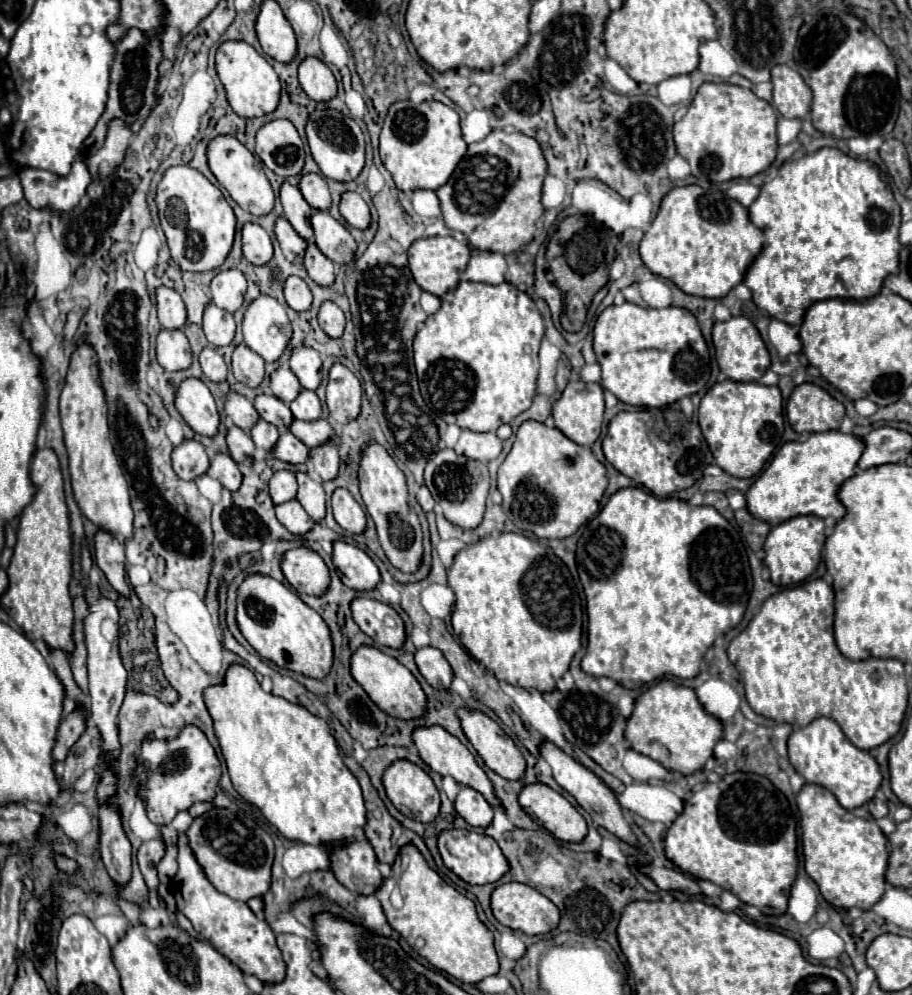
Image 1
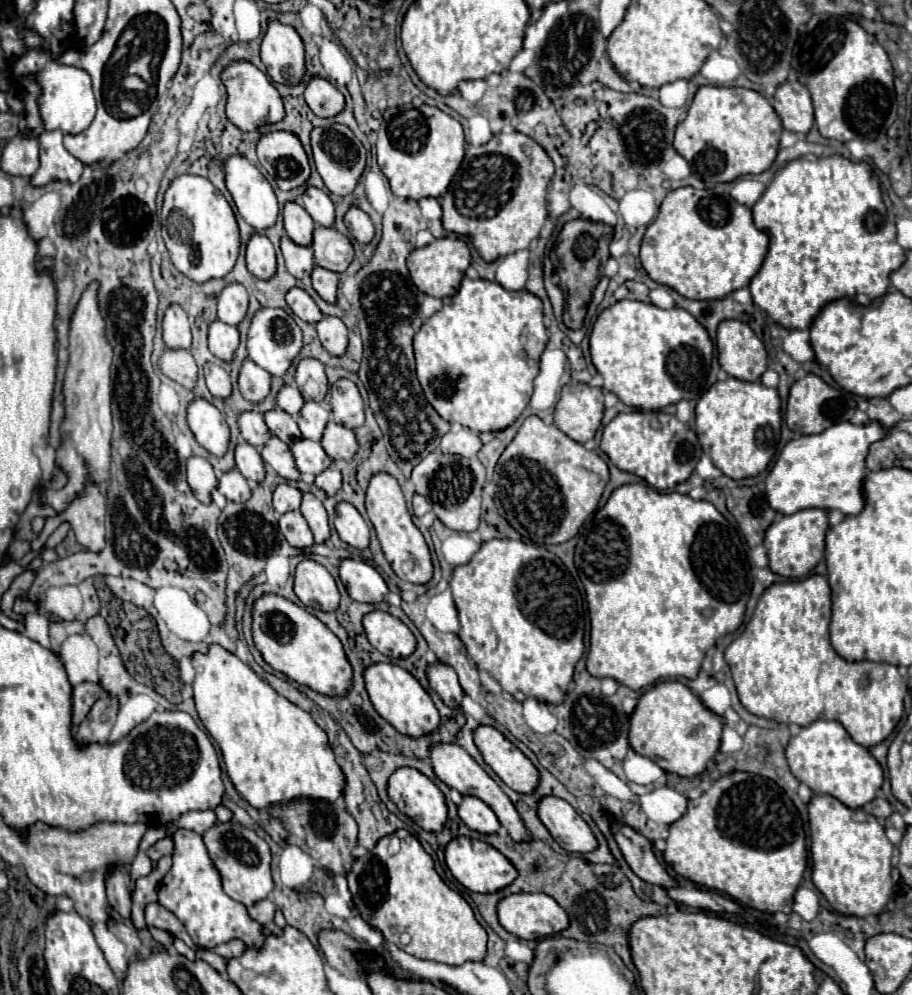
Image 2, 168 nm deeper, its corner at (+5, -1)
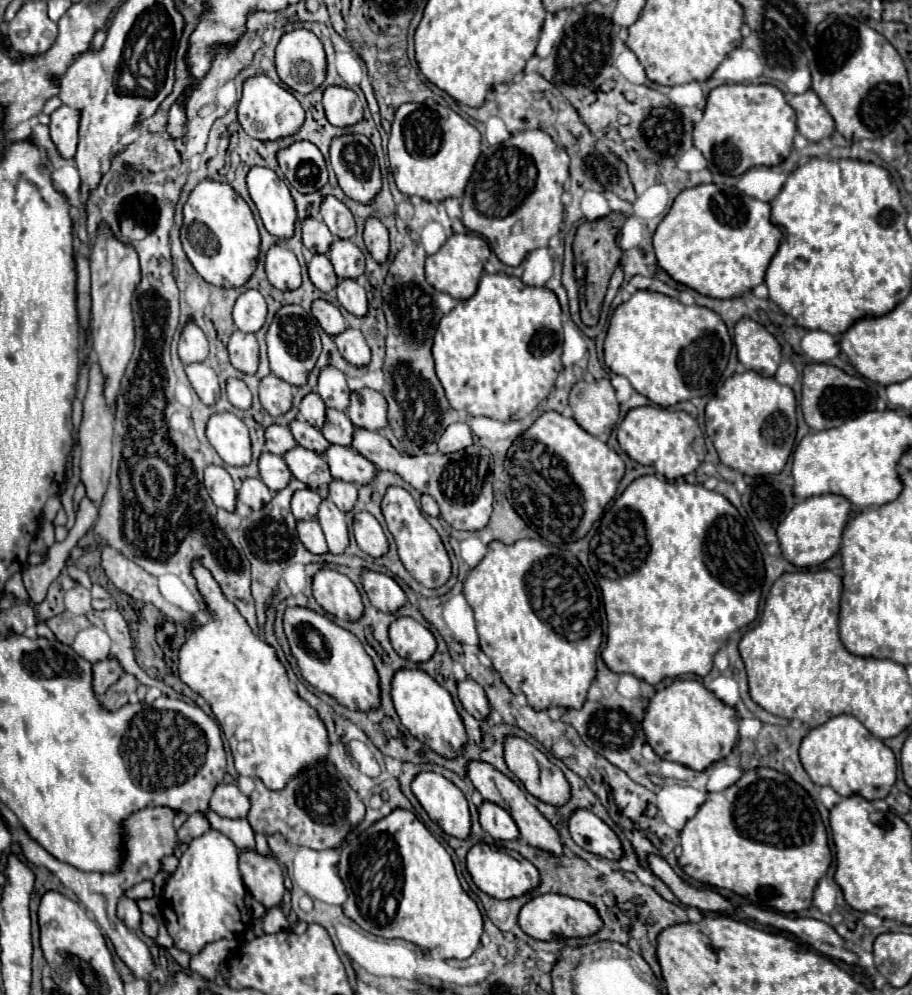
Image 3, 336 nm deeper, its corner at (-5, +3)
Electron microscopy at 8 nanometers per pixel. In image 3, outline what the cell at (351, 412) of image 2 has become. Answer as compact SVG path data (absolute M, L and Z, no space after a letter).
M360 388L350 394L350 408L346 410L354 426L366 430L382 430L388 424L386 398L370 388Z

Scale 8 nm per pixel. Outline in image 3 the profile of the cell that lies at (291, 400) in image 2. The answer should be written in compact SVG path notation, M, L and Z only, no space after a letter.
M310 392L300 404L300 416L308 424L312 424L314 428L320 430L326 422L326 404L324 404L324 400L316 392Z

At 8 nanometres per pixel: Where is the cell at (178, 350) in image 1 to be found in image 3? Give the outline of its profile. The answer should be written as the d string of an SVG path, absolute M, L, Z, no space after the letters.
M188 364L186 374L190 384L194 386L196 394L200 400L208 406L216 404L220 400L220 386L218 386L218 376L208 364Z

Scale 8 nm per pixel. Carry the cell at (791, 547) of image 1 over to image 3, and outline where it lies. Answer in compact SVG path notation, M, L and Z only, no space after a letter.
M838 494L810 496L798 502L784 522L778 526L778 540L782 546L782 556L798 568L812 568L828 558L832 558L840 548L842 530L850 514L850 502Z

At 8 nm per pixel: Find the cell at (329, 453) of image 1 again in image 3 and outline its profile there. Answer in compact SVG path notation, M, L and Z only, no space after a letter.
M332 480L332 484L330 484L330 500L332 500L342 512L350 512L350 510L354 508L356 496L358 496L356 484Z

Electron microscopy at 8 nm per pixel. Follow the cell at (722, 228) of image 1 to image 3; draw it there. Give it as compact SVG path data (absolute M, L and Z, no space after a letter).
M698 184L684 190L674 200L670 212L658 224L654 234L654 250L658 264L680 284L710 296L710 298L738 298L764 282L766 268L778 250L782 230L770 222L770 204L760 202L734 188L734 196L726 194L718 184Z

